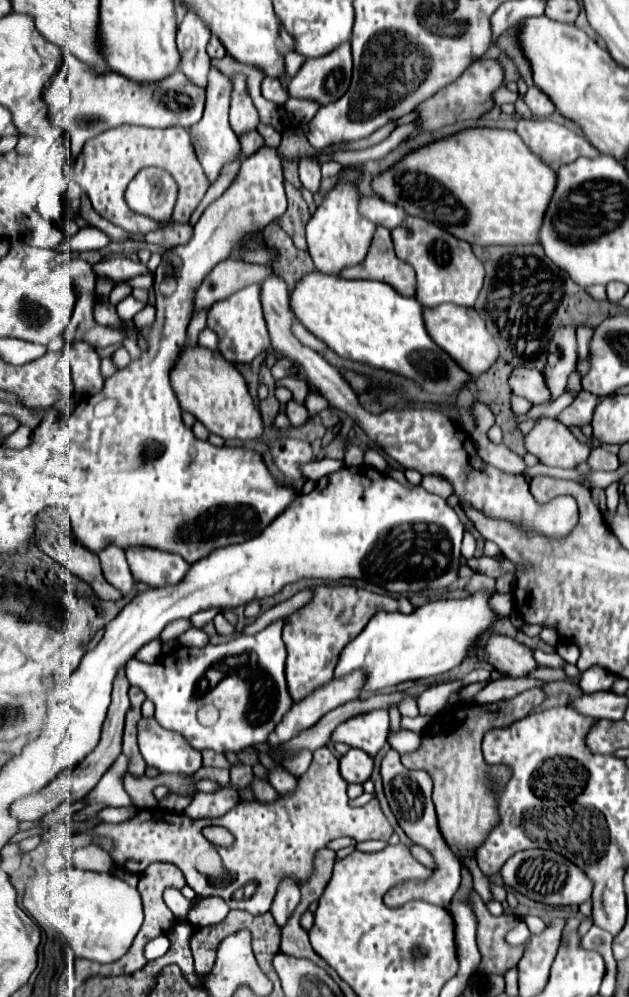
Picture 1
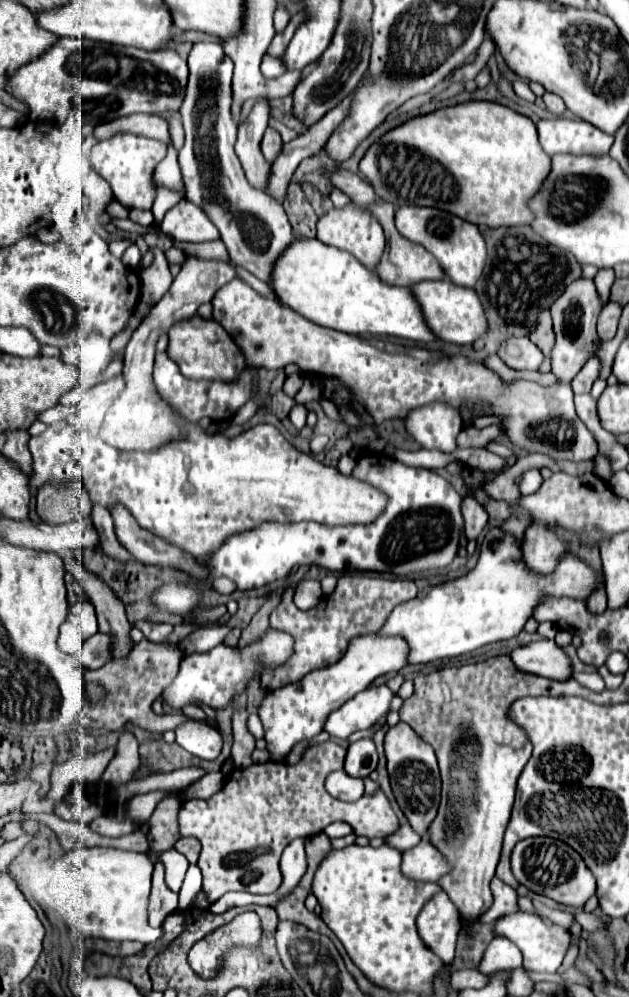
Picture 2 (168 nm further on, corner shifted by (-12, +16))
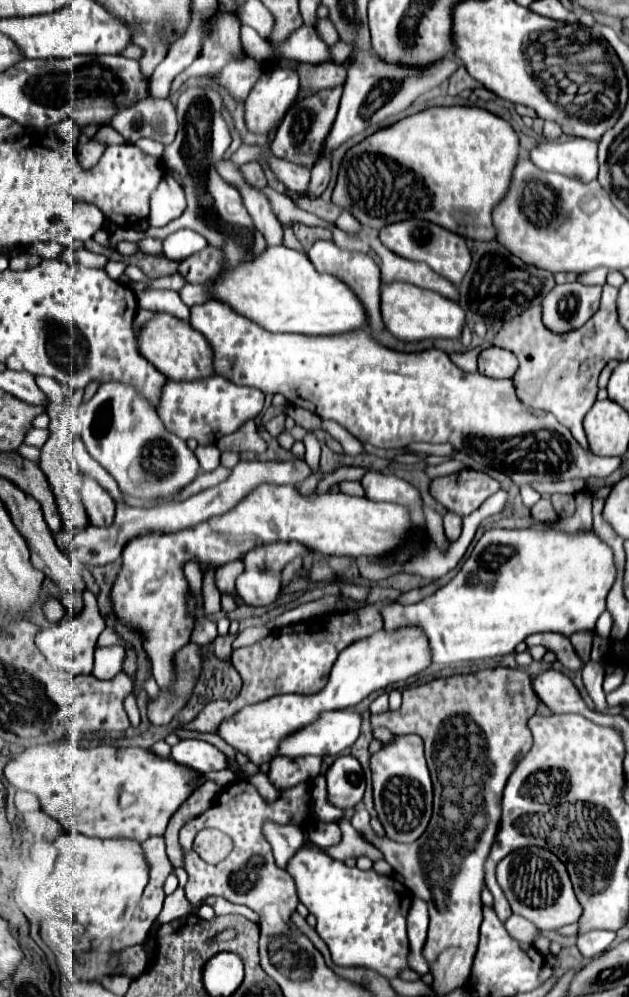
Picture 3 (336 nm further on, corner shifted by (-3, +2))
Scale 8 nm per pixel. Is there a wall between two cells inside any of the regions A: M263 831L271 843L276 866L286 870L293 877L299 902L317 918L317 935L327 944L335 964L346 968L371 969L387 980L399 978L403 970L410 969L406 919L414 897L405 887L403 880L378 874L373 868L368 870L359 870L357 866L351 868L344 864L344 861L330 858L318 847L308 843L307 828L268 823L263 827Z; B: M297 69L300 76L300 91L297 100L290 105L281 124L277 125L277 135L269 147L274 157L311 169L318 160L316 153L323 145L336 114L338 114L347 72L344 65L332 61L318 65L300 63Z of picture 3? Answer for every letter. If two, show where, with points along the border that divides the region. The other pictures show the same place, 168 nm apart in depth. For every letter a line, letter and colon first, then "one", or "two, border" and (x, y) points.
A: two, border (307, 843), (290, 858), (286, 870)
B: two, border (343, 85), (338, 84), (333, 87), (321, 88), (297, 99)

